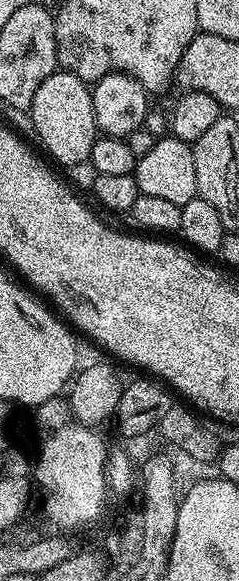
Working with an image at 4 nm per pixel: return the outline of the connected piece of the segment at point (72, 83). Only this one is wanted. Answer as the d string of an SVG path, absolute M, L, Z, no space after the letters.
M58 69L51 77L47 77L47 81L43 81L43 85L39 85L28 113L34 121L35 139L45 146L44 154L54 164L84 164L88 160L91 149L99 138L90 84L83 82L77 75L72 75L70 71Z

